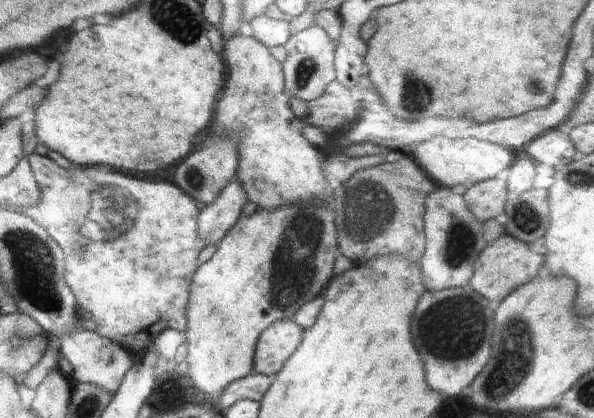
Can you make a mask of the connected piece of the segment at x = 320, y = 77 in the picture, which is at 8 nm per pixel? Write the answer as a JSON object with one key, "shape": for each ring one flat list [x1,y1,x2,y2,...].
{"shape":[[321,26,311,27,299,34,293,34,287,42,287,60,283,62,283,76,285,76,285,90,301,100,313,100,319,98,327,84,335,80,335,68,333,68,333,42,329,40,329,34]]}

